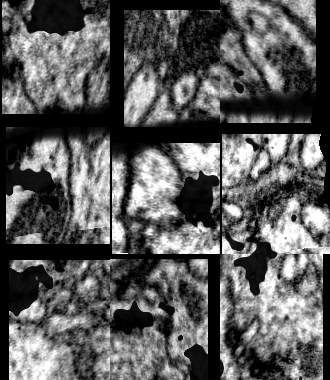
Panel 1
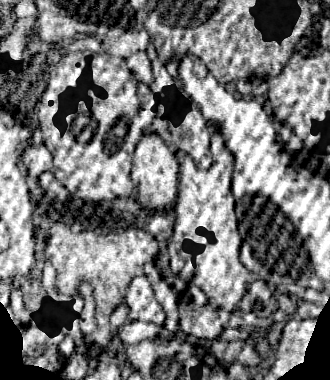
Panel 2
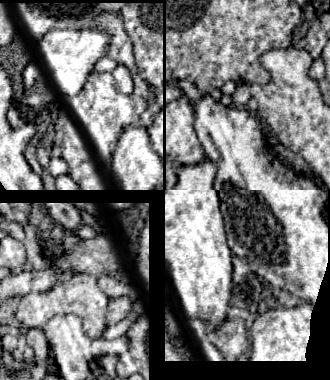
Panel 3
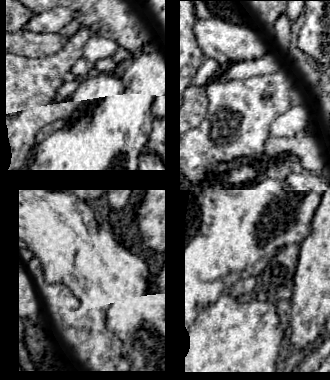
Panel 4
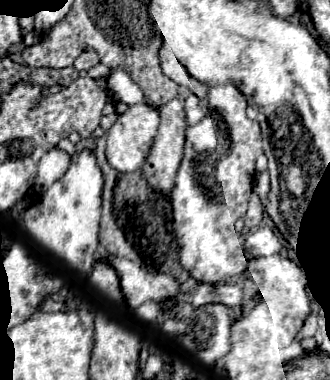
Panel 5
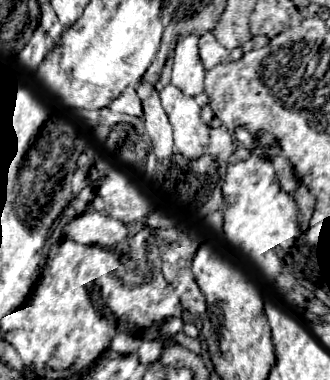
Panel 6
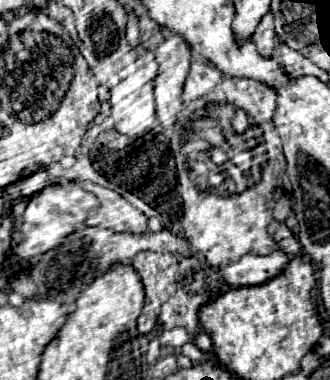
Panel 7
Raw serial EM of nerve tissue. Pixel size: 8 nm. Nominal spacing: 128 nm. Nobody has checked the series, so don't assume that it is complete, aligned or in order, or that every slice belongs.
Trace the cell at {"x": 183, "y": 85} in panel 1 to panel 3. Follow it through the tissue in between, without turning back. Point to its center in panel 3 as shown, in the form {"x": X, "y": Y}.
{"x": 122, "y": 80}

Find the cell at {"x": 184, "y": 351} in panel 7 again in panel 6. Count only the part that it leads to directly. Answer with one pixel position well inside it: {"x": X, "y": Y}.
{"x": 120, "y": 343}

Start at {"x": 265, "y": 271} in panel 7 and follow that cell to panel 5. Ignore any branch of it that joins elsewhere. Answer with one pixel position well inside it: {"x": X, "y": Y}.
{"x": 263, "y": 243}

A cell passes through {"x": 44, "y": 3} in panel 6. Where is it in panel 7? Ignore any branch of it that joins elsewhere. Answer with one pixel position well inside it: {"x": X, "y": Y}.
{"x": 264, "y": 41}

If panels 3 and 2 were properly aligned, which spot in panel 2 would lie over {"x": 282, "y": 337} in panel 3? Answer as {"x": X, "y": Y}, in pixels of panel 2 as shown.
{"x": 298, "y": 351}

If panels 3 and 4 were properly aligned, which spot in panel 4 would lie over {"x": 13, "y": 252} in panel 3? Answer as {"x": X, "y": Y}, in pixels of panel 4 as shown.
{"x": 323, "y": 70}

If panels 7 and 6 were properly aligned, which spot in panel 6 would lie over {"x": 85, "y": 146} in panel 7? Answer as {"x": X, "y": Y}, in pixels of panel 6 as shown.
{"x": 239, "y": 154}

